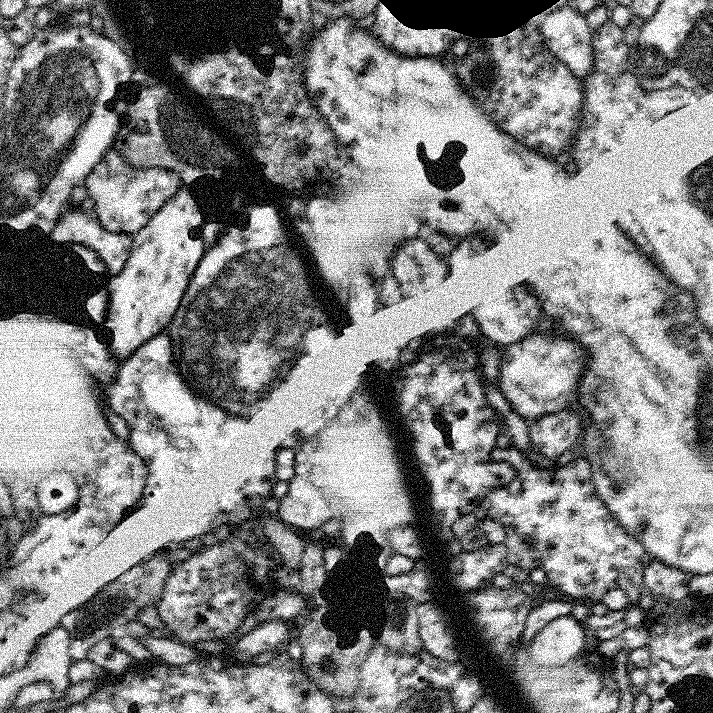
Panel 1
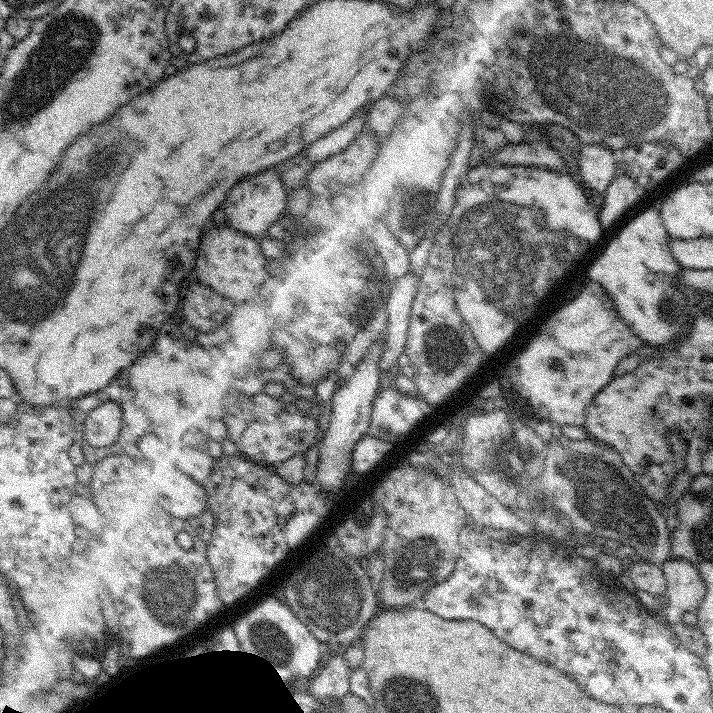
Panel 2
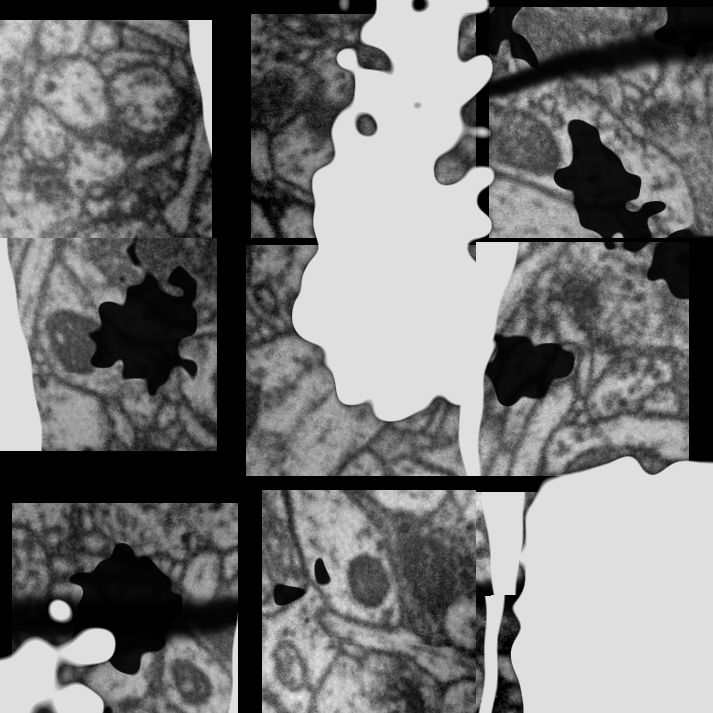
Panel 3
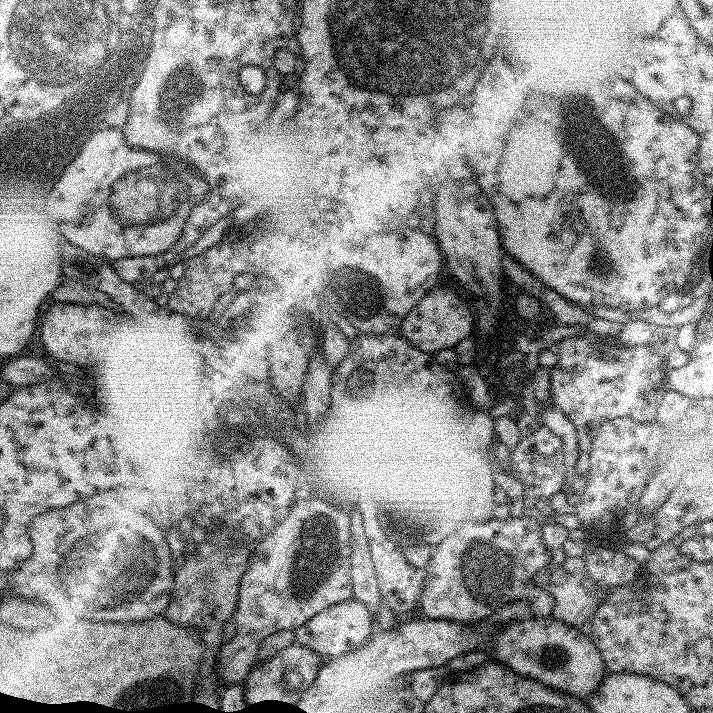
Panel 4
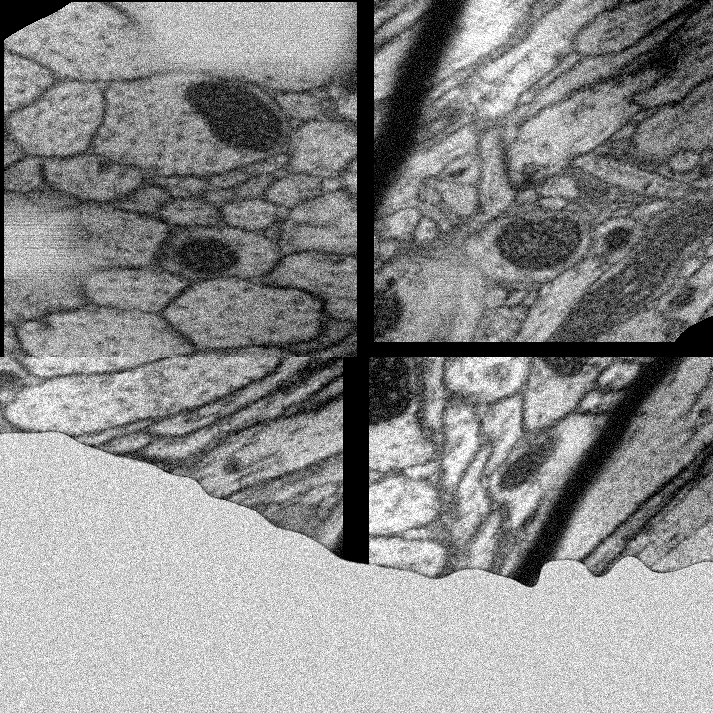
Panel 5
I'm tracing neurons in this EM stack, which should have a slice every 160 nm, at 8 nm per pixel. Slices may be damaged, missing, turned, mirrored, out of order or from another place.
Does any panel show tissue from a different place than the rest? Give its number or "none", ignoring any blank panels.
5

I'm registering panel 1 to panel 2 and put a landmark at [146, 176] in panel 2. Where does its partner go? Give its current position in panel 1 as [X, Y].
[631, 323]

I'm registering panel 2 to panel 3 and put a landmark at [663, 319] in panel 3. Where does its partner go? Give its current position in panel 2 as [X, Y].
[558, 88]

